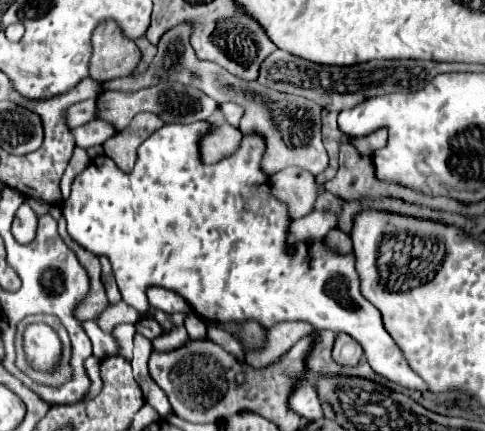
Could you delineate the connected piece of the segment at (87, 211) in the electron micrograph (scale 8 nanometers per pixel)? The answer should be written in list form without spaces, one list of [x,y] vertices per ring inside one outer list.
[[[204,121],[160,127],[140,145],[136,167],[130,173],[120,171],[110,157],[92,159],[72,181],[70,197],[62,201],[68,235],[90,253],[110,259],[122,299],[140,313],[148,311],[146,289],[164,287],[180,293],[190,307],[208,321],[256,319],[266,329],[278,321],[308,321],[316,329],[352,335],[362,345],[376,373],[402,387],[426,391],[426,383],[410,369],[400,347],[384,329],[380,311],[362,297],[354,255],[330,253],[322,239],[298,243],[292,253],[286,253],[290,217],[286,205],[270,195],[266,175],[260,171],[264,139],[246,135],[232,157],[216,165],[202,165],[198,161],[198,143],[206,131],[208,123]]]

